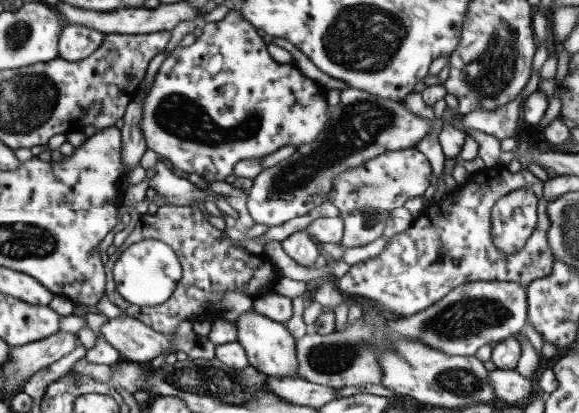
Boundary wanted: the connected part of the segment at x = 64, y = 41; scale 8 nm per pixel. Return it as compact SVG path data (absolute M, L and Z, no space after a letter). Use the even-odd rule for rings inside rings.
M64 25L58 42L58 56L69 61L87 58L95 52L105 34L83 25Z

